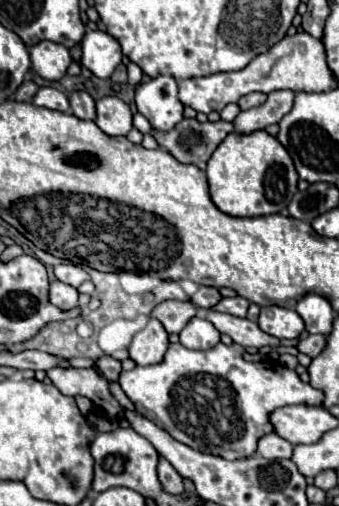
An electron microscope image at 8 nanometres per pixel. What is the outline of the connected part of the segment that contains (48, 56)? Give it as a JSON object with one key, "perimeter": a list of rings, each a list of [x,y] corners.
{"perimeter":[[[39,41],[31,45],[29,55],[33,71],[49,81],[59,81],[67,73],[67,67],[73,61],[69,57],[69,49],[53,41]]]}

